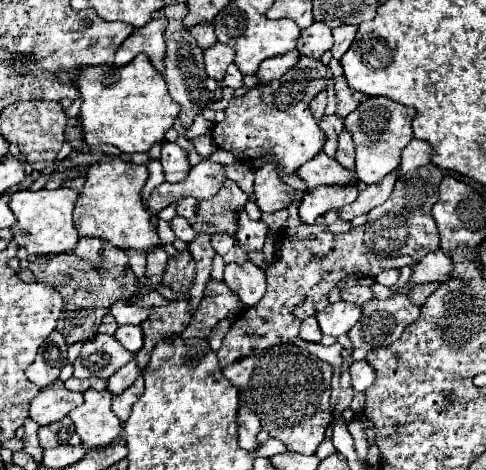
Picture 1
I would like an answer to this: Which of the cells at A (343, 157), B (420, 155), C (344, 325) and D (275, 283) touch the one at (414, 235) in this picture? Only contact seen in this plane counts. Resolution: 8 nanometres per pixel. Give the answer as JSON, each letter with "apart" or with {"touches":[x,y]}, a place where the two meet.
{"A":"apart","B":{"touches":[413,169]},"C":"apart","D":{"touches":[379,255]}}

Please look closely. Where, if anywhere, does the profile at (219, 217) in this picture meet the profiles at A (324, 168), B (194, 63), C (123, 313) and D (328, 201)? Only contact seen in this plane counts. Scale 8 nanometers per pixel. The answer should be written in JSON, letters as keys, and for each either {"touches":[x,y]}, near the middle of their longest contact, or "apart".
{"A":"apart","B":"apart","C":"apart","D":"apart"}

